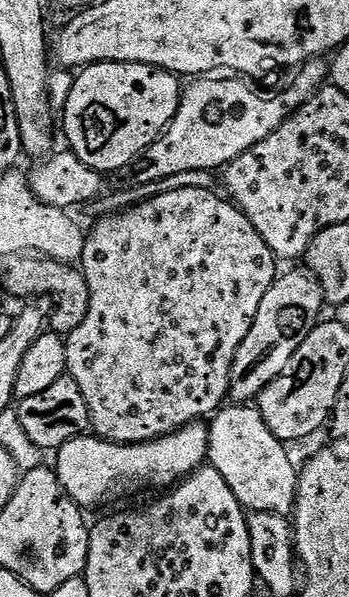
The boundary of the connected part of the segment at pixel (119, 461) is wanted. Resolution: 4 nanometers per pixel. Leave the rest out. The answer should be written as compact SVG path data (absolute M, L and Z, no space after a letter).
M202 421L152 442L138 442L132 446L118 446L98 436L74 438L57 451L57 473L63 491L81 508L107 506L118 498L127 498L138 490L152 486L155 492L166 492L172 486L191 477L208 461L209 429Z

